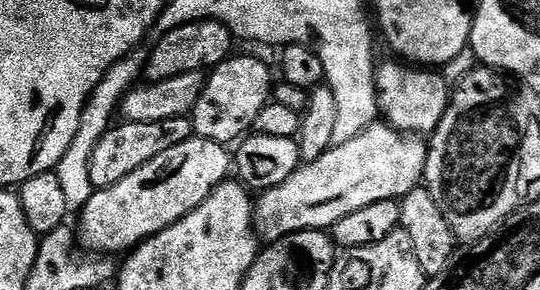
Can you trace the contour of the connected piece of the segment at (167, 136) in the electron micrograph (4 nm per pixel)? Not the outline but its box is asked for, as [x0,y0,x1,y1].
[90,116,194,187]

